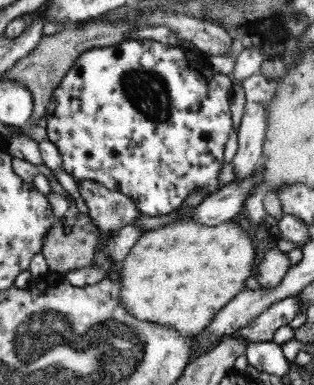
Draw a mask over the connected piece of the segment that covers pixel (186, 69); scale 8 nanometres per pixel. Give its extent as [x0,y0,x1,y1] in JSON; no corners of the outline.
[46,40,234,216]

